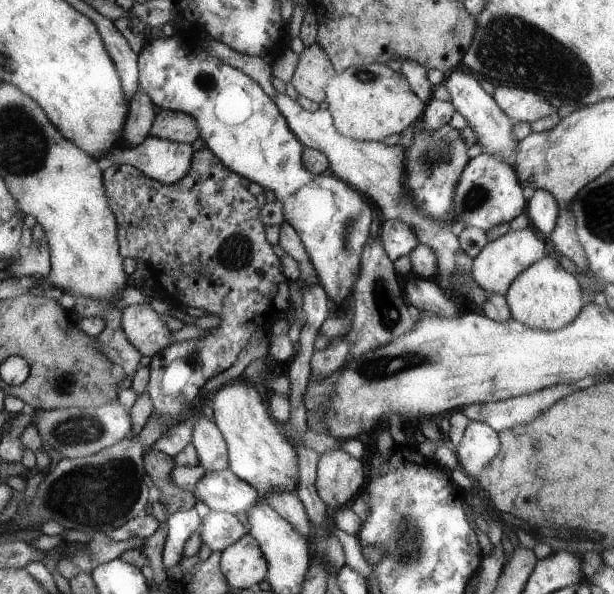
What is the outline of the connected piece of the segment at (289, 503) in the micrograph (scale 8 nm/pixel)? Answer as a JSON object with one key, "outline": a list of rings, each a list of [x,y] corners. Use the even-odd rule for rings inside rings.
{"outline":[[[275,492],[269,494],[266,500],[279,516],[285,517],[298,529],[299,534],[303,534],[305,538],[309,536],[312,524],[296,492]]]}

